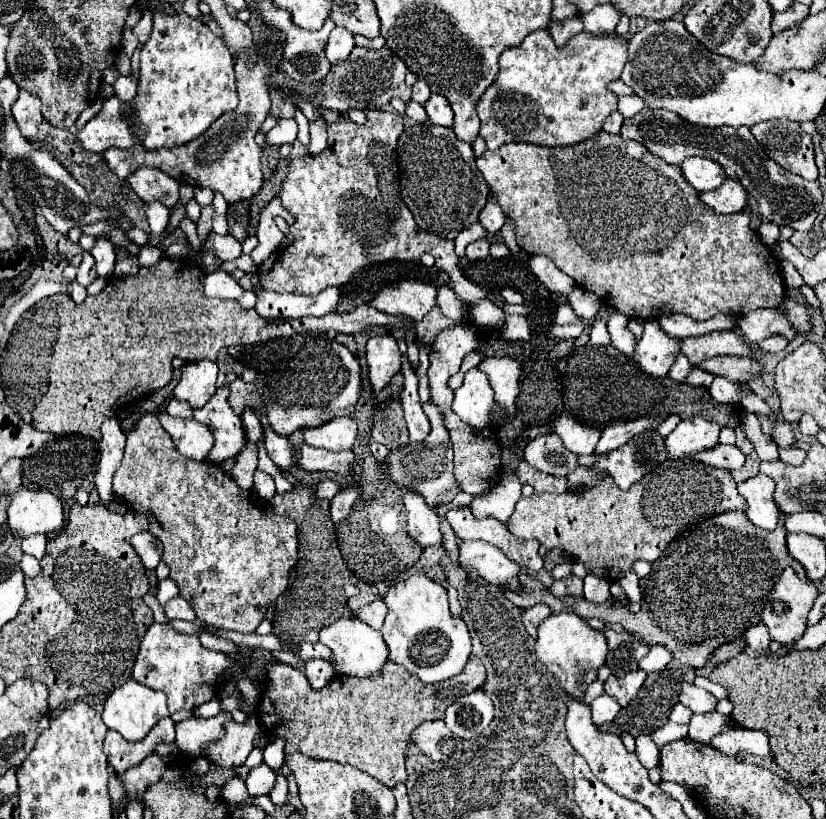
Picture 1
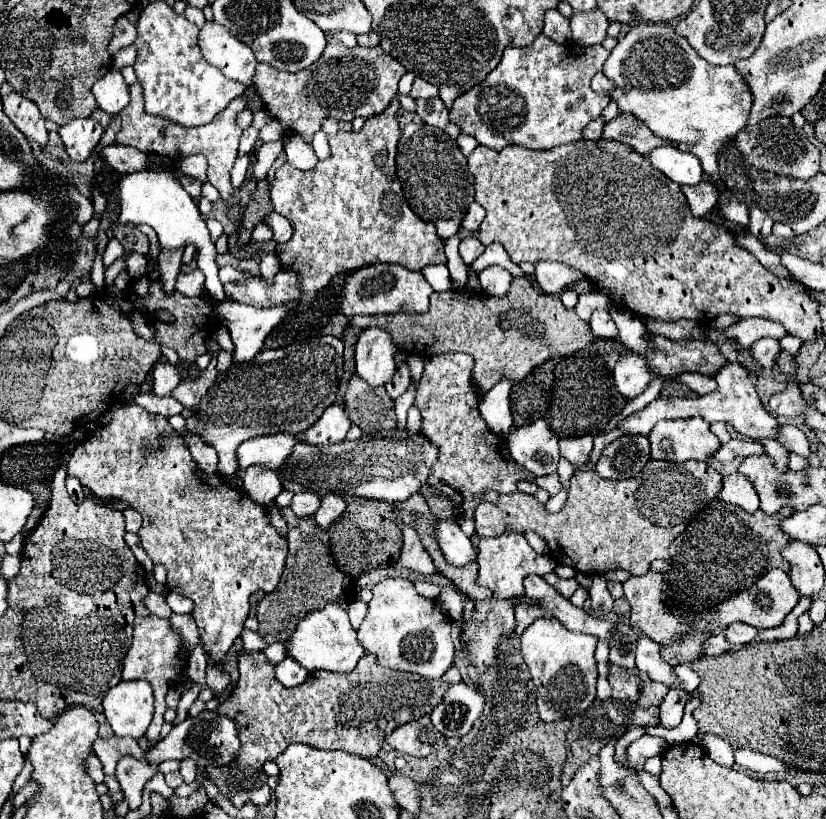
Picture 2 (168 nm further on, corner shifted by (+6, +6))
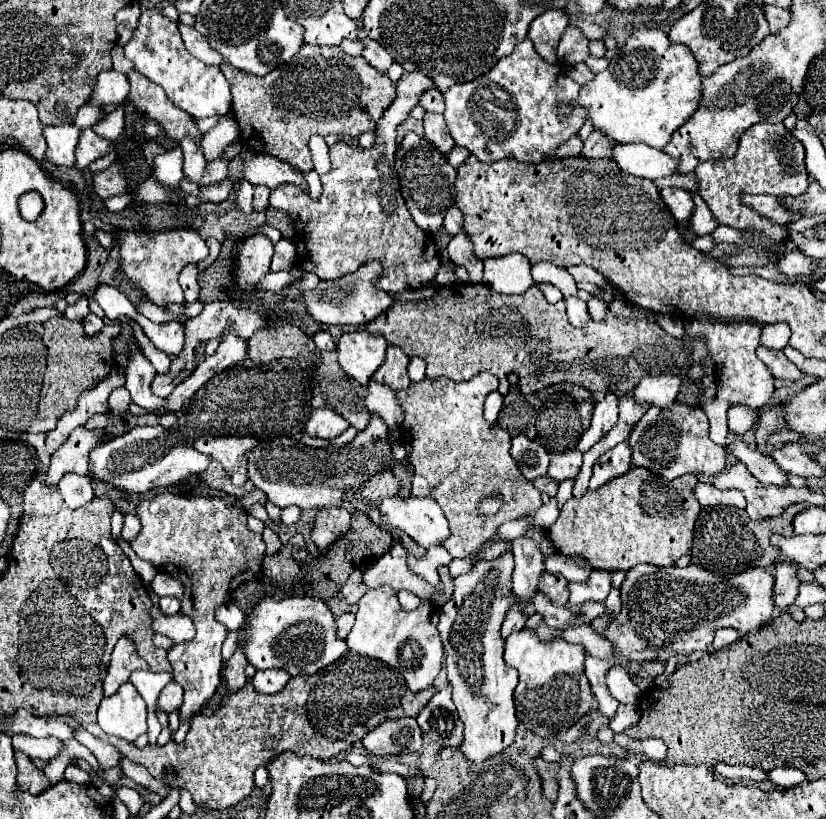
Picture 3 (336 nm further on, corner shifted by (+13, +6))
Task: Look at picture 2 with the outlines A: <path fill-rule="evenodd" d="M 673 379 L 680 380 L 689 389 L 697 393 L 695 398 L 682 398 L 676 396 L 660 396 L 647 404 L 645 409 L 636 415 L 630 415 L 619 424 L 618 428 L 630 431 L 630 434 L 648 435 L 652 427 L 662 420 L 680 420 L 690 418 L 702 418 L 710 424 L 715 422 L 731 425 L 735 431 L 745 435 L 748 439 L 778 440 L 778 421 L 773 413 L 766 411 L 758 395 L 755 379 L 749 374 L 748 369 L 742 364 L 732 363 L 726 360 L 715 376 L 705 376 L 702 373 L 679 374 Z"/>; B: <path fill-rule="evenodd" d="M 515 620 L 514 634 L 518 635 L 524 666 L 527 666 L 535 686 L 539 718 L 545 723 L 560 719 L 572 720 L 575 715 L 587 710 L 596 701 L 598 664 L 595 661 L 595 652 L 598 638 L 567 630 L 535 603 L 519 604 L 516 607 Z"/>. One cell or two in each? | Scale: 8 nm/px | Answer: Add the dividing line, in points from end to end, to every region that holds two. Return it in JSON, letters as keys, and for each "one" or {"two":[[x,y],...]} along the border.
{"A":{"two":[[713,376],[712,378],[717,388],[709,393],[697,395]]},"B":{"two":[[547,615],[535,620],[518,636]]}}

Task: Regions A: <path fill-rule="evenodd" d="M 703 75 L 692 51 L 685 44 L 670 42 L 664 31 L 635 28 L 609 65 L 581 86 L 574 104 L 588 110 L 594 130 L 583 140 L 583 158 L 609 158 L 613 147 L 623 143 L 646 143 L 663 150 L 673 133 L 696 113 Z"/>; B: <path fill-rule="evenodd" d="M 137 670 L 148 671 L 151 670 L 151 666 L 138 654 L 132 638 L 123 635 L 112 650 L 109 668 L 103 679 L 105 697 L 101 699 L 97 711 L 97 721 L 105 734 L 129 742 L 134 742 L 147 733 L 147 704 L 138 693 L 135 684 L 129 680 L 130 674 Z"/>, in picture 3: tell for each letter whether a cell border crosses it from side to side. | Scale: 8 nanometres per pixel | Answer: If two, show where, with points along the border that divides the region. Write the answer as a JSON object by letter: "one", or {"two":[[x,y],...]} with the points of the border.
{"A":{"two":[[594,130],[599,129],[617,143]]},"B":{"two":[[128,680],[113,693],[105,696]]}}

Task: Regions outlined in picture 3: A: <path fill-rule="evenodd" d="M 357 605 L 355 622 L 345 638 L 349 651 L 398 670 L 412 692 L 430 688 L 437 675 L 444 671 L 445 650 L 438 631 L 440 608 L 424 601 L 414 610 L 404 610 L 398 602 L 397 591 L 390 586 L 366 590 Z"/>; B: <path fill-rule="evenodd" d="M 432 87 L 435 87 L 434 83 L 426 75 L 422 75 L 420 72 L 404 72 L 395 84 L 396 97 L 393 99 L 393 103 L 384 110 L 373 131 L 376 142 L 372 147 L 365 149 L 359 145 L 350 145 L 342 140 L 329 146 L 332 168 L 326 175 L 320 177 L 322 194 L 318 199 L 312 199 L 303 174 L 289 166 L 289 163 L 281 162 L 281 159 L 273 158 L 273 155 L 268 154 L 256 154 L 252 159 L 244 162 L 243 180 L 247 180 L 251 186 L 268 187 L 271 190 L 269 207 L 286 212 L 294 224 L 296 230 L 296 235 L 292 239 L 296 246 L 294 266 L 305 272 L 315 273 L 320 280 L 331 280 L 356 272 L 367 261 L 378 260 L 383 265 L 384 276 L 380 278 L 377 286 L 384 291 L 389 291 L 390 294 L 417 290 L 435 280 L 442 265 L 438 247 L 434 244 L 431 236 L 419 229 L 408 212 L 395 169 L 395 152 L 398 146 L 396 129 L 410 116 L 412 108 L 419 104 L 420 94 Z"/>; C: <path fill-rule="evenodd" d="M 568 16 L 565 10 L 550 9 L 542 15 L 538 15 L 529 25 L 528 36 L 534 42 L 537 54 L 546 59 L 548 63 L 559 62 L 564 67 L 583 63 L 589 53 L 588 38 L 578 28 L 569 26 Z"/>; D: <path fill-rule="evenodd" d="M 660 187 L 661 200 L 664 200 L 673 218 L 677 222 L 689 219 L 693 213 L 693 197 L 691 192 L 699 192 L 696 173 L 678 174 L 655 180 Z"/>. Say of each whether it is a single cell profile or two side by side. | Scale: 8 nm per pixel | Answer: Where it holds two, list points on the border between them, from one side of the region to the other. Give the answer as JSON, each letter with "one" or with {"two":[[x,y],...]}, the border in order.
{"A":"one","B":{"two":[[271,190],[282,182],[291,182],[298,184],[308,192]]},"C":{"two":[[568,25],[557,44],[556,58],[558,60]]},"D":{"two":[[661,189],[664,186],[670,185],[683,187],[691,191]]}}

